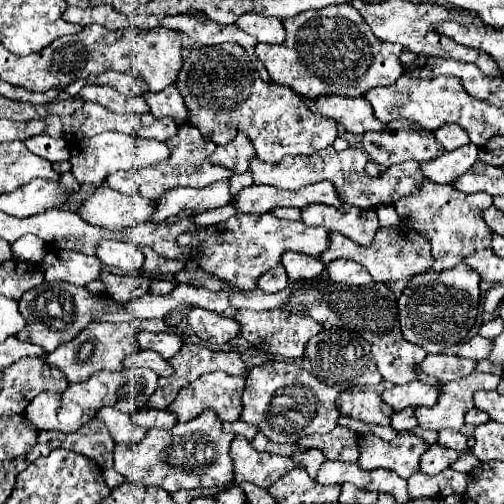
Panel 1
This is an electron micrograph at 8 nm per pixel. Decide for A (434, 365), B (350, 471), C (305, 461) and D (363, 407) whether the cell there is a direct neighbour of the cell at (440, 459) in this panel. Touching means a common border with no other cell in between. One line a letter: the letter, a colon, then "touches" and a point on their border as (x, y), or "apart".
A: apart
B: apart
C: apart
D: apart

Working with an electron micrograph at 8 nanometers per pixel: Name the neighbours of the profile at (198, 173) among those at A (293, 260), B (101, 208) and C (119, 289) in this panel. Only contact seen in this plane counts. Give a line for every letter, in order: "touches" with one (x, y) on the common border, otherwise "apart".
A: apart
B: touches (129, 194)
C: apart

